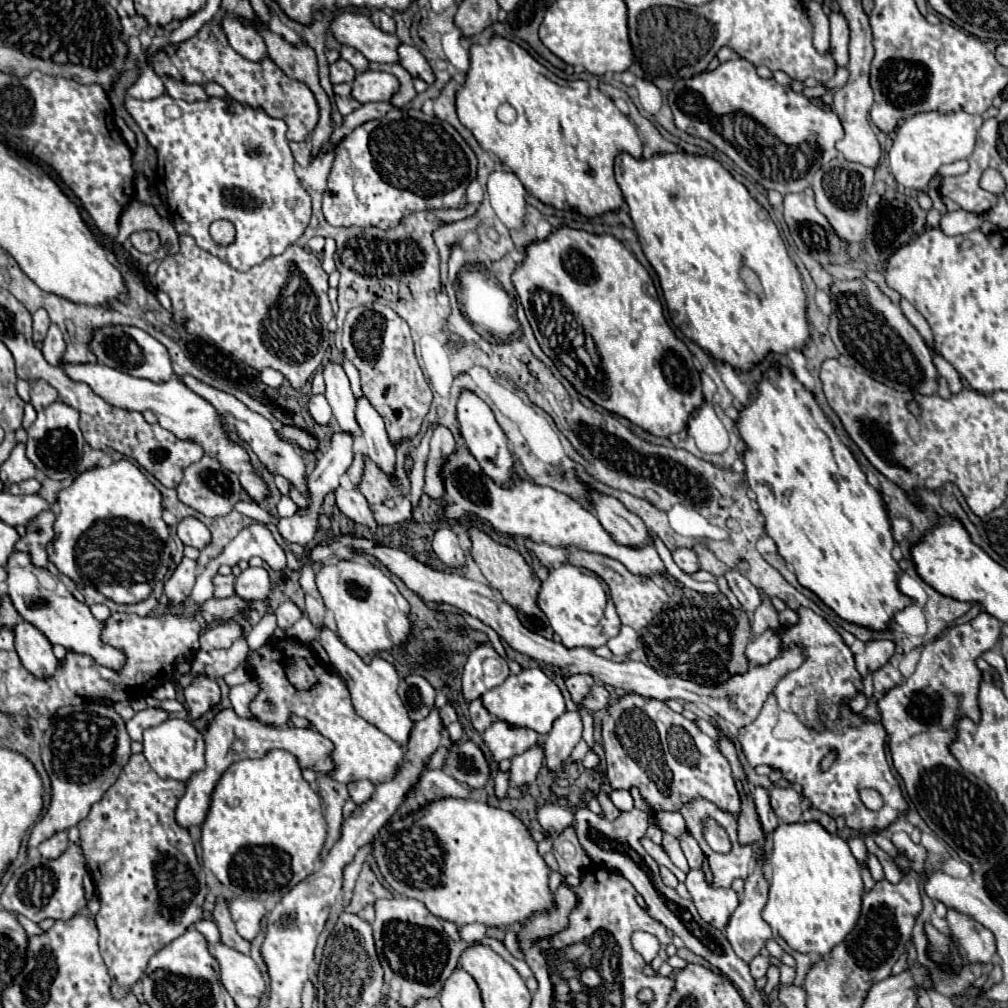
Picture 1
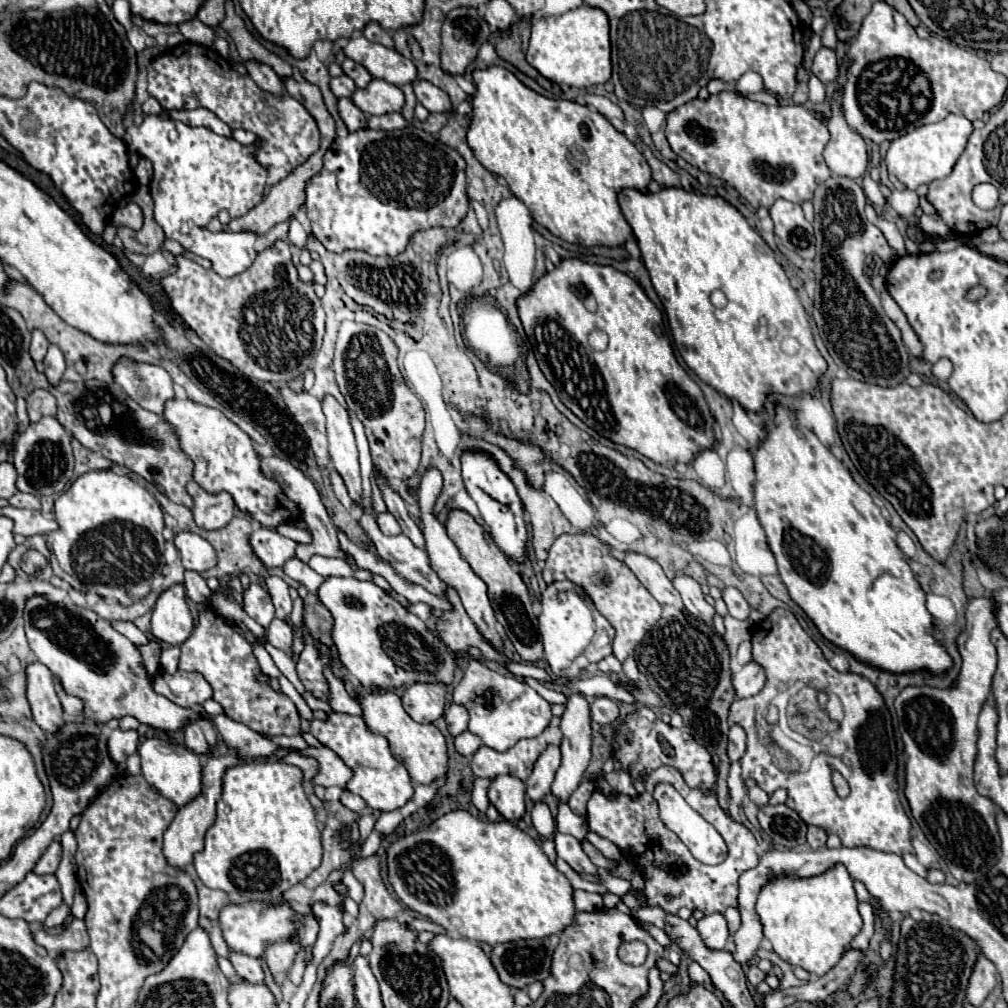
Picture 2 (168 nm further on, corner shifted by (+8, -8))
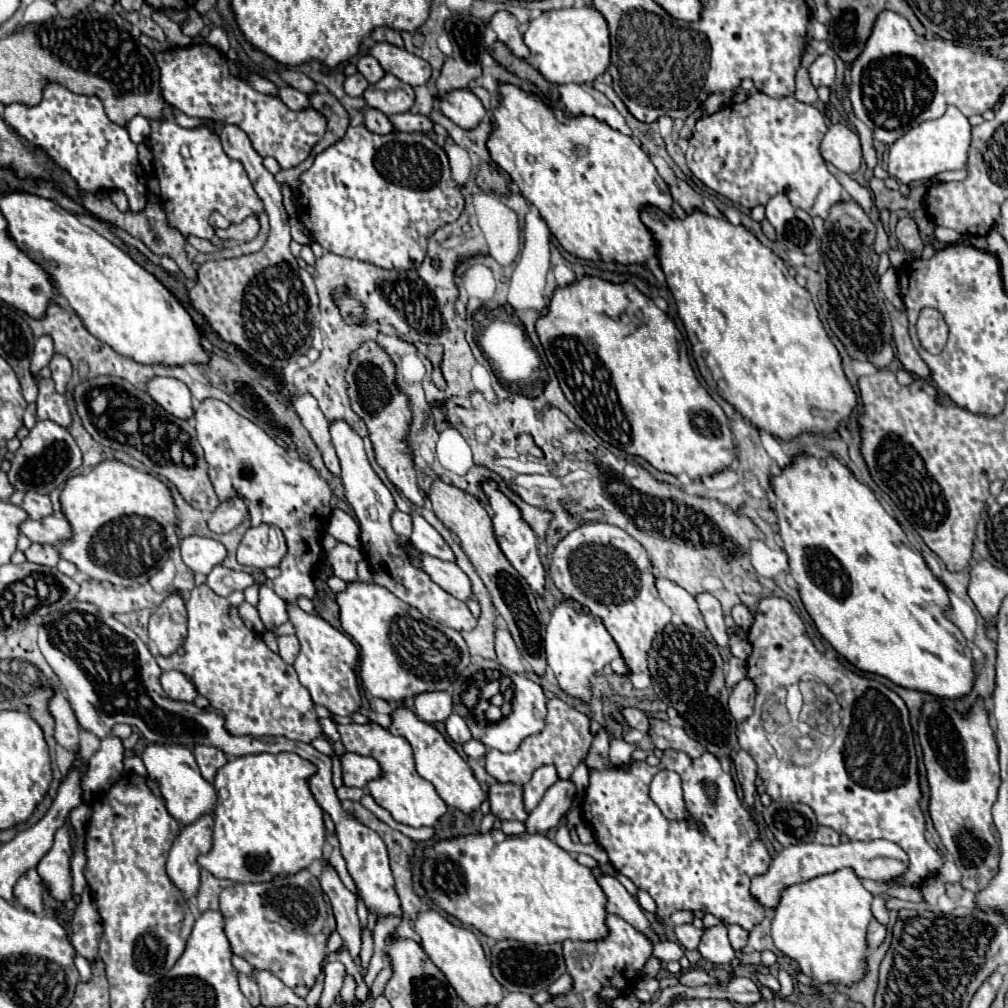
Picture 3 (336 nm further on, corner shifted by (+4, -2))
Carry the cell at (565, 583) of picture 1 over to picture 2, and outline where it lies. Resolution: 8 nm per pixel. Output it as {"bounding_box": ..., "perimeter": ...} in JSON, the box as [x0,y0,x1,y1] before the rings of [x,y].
{"bounding_box":[539,581,601,679],"perimeter":[[[555,581],[547,585],[541,593],[541,615],[539,615],[539,631],[545,645],[545,659],[555,677],[561,679],[575,679],[589,663],[599,661],[601,657],[593,655],[591,641],[595,635],[595,621],[589,601],[581,593],[575,583],[569,581]]]}

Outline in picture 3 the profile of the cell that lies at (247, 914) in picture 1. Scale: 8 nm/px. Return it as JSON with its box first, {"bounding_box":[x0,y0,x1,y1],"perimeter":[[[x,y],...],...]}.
{"bounding_box":[221,871,335,989],"perimeter":[[[299,871],[287,877],[275,877],[267,883],[233,883],[221,893],[221,913],[225,915],[225,933],[235,955],[243,957],[253,969],[269,971],[279,977],[289,989],[305,985],[311,989],[321,973],[321,961],[325,959],[327,939],[335,931],[335,915],[329,905],[329,897],[323,893],[319,879],[309,871]]]}

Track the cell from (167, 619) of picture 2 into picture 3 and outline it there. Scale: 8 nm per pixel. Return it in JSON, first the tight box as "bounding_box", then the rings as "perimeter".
{"bounding_box":[149,593,187,657],"perimeter":[[[179,593],[169,595],[149,619],[149,639],[157,645],[157,651],[167,657],[173,655],[185,641],[187,613]]]}

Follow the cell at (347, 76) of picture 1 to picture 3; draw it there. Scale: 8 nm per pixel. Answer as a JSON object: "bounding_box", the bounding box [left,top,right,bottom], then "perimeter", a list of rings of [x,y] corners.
{"bounding_box":[345,73,369,97],"perimeter":[[[355,73],[355,75],[345,79],[345,93],[351,97],[363,97],[367,87],[369,87],[369,83],[361,73]]]}

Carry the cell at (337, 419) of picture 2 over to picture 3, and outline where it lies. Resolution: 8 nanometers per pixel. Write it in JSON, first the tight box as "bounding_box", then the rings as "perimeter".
{"bounding_box":[331,421,477,631],"perimeter":[[[335,421],[335,423],[331,423],[331,441],[333,441],[337,457],[341,461],[341,469],[343,469],[341,479],[343,479],[343,487],[345,487],[345,499],[351,503],[355,517],[359,521],[361,551],[363,551],[367,563],[371,565],[373,583],[389,589],[401,601],[405,601],[407,605],[415,607],[425,617],[429,617],[441,625],[449,625],[451,629],[457,629],[457,631],[475,629],[477,619],[471,615],[467,605],[463,601],[455,599],[453,595],[445,593],[435,581],[431,581],[431,577],[425,571],[417,569],[409,561],[409,549],[413,549],[413,553],[417,553],[417,549],[411,545],[409,539],[403,539],[391,527],[391,515],[397,509],[397,505],[395,505],[391,491],[383,485],[379,475],[373,471],[373,467],[365,455],[363,439],[351,429],[349,423]]]}

